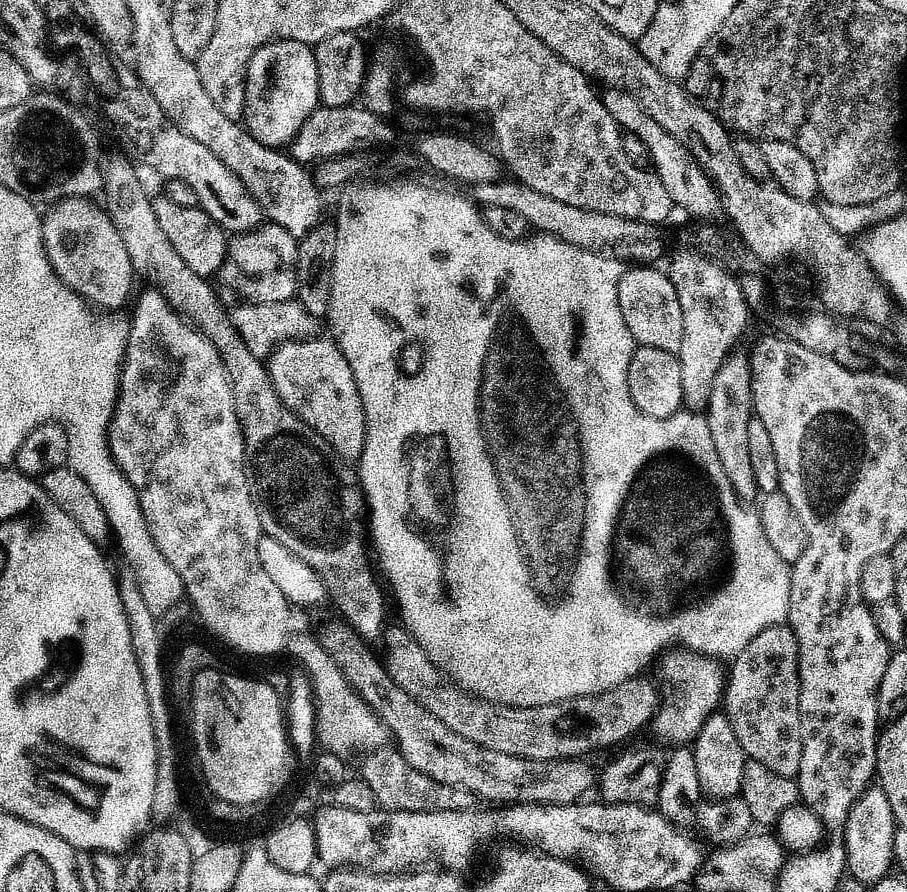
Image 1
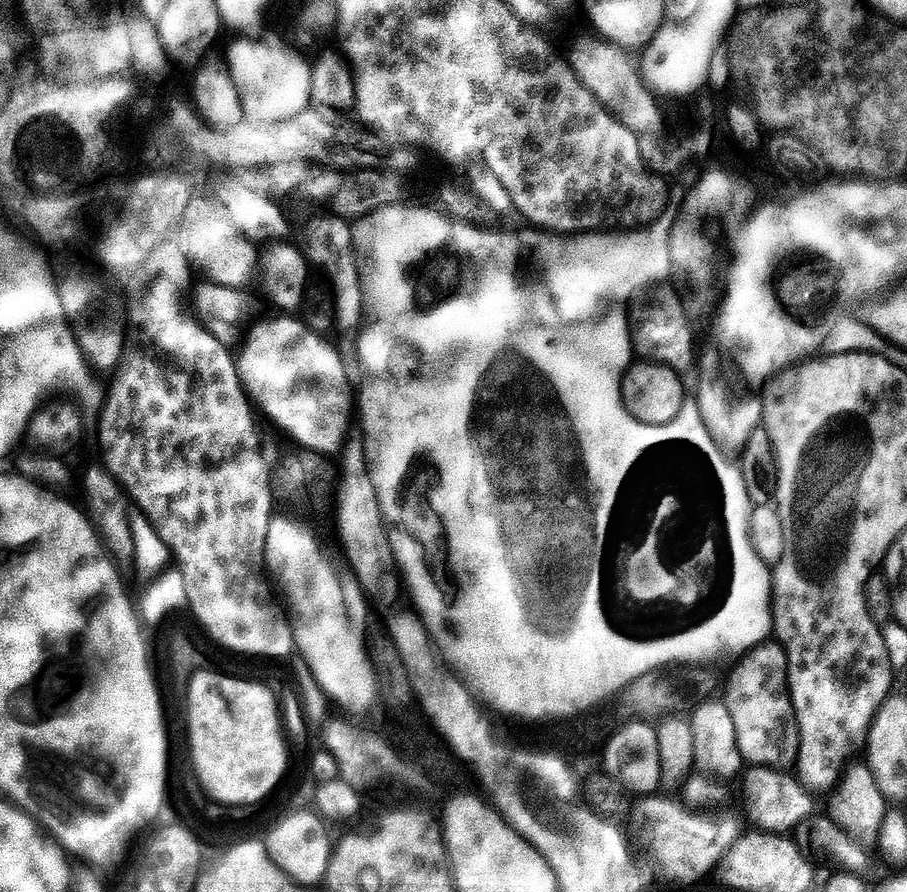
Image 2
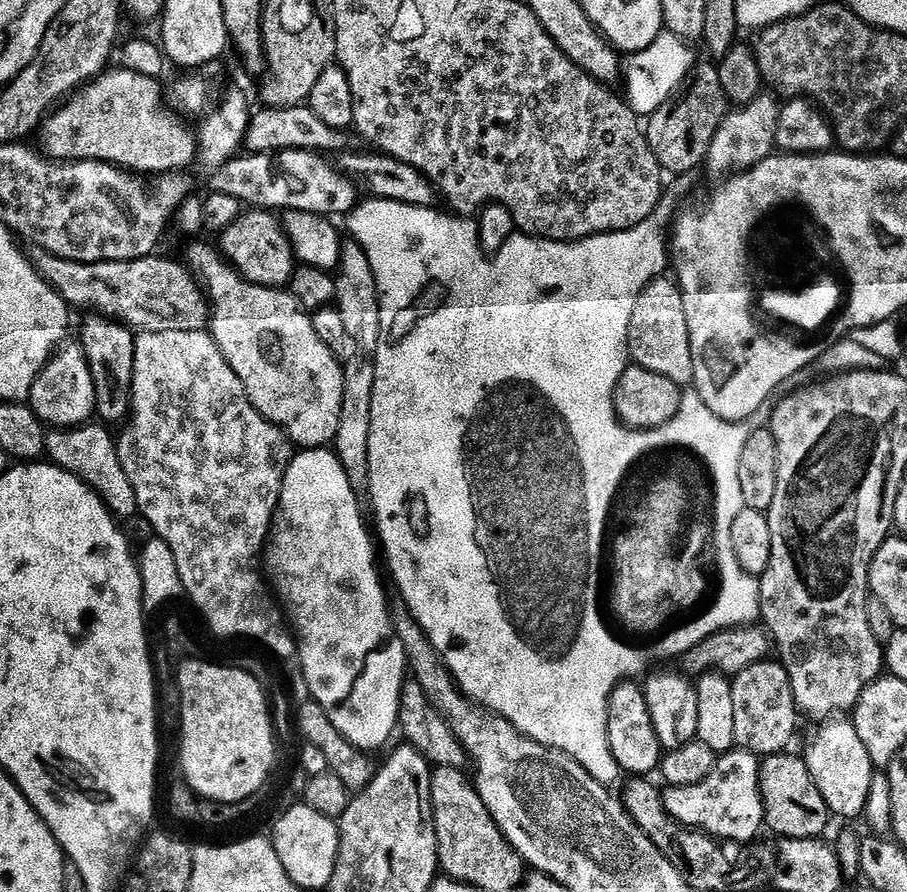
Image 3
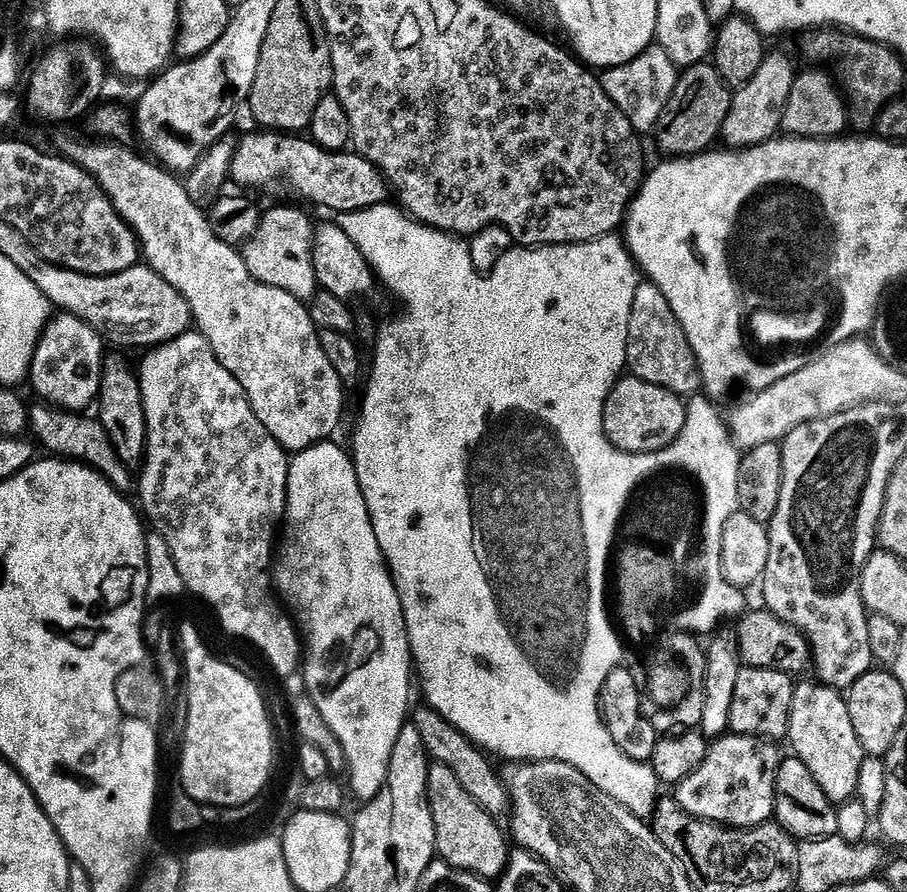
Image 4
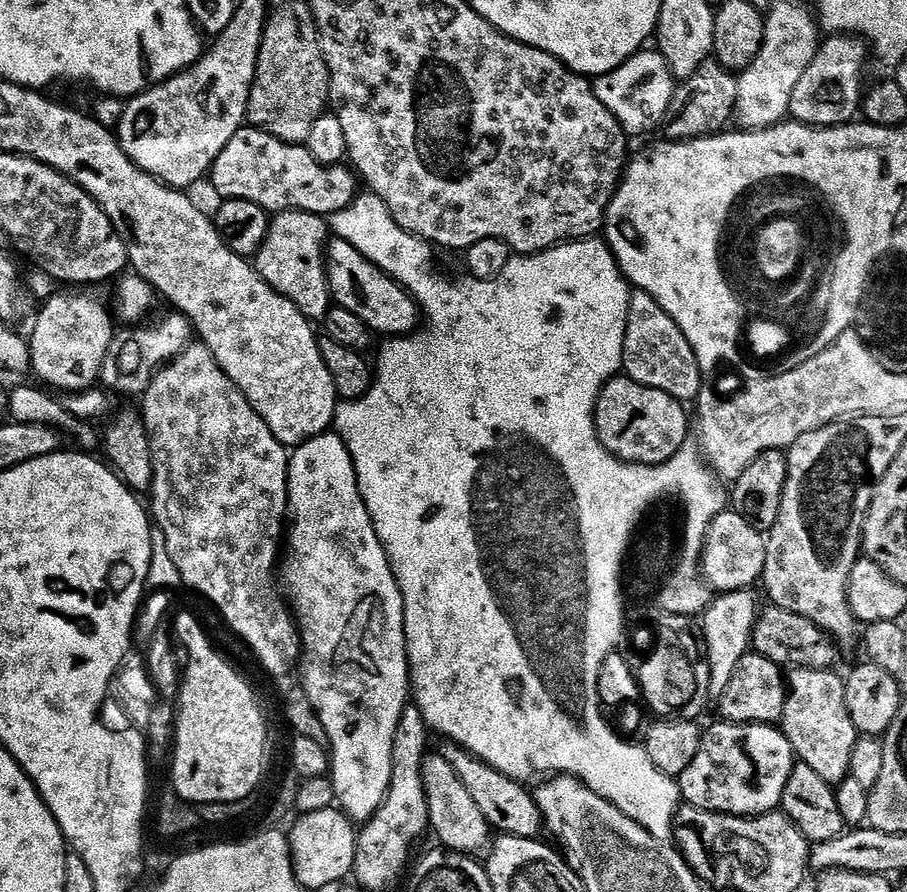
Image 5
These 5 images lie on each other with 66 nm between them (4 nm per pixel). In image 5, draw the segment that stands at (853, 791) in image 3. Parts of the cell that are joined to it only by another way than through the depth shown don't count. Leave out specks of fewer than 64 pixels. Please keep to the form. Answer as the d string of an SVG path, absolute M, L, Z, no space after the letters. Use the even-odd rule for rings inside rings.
M793 667L786 676L788 697L784 703L782 731L796 751L797 761L810 766L818 777L836 786L849 777L852 748L858 733L846 710L845 677L836 670Z

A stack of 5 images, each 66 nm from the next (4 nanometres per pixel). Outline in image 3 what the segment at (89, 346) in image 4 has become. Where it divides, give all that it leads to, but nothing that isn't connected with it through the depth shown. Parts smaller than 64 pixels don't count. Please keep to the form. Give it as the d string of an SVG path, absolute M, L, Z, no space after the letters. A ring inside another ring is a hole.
M67 343L52 356L33 384L30 407L37 419L52 430L77 429L87 425L98 407L94 378L79 343Z

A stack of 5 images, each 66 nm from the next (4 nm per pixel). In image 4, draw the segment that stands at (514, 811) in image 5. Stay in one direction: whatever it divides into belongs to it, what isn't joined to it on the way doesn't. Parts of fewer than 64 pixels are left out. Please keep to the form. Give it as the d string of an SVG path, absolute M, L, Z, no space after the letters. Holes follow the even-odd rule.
M421 706L417 711L415 709L411 715L410 722L418 730L429 759L450 768L462 788L478 805L493 816L500 816L500 813L507 811L510 801L503 779L498 772L495 773L492 770L486 760L488 759L487 755L481 749L477 748L472 741L466 739L456 727L446 722L441 715L438 715L430 707Z

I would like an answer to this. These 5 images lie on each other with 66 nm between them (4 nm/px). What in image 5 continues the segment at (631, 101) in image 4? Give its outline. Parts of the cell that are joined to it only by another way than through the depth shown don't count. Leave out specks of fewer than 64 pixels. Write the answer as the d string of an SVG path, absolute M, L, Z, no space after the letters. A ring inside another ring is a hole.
M648 51L637 52L622 66L595 77L593 81L595 96L618 118L624 131L634 138L652 131L665 121L676 89L676 79L669 70L669 64L655 51Z

